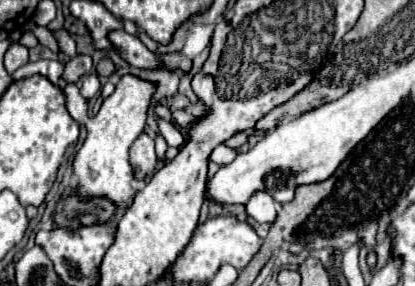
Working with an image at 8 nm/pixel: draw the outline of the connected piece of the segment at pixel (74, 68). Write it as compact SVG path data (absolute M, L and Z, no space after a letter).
M79 54L75 56L75 58L69 58L69 60L65 62L63 78L65 78L67 82L77 82L79 76L90 72L92 67L92 58L88 55Z

